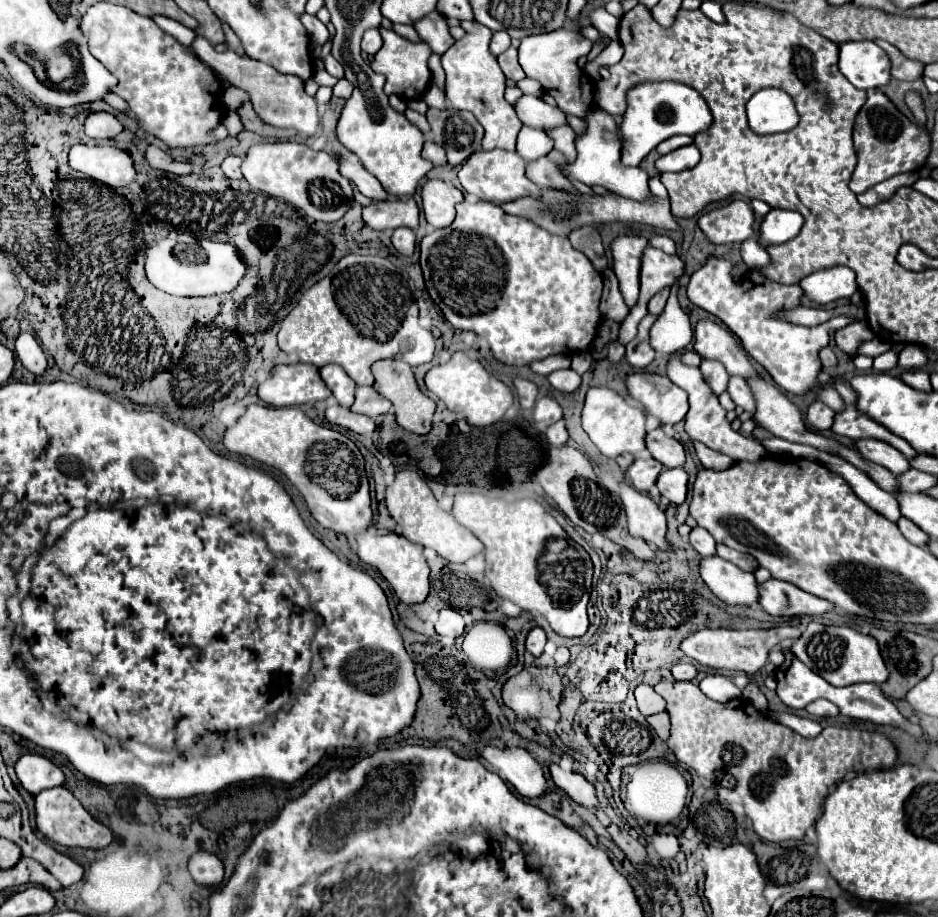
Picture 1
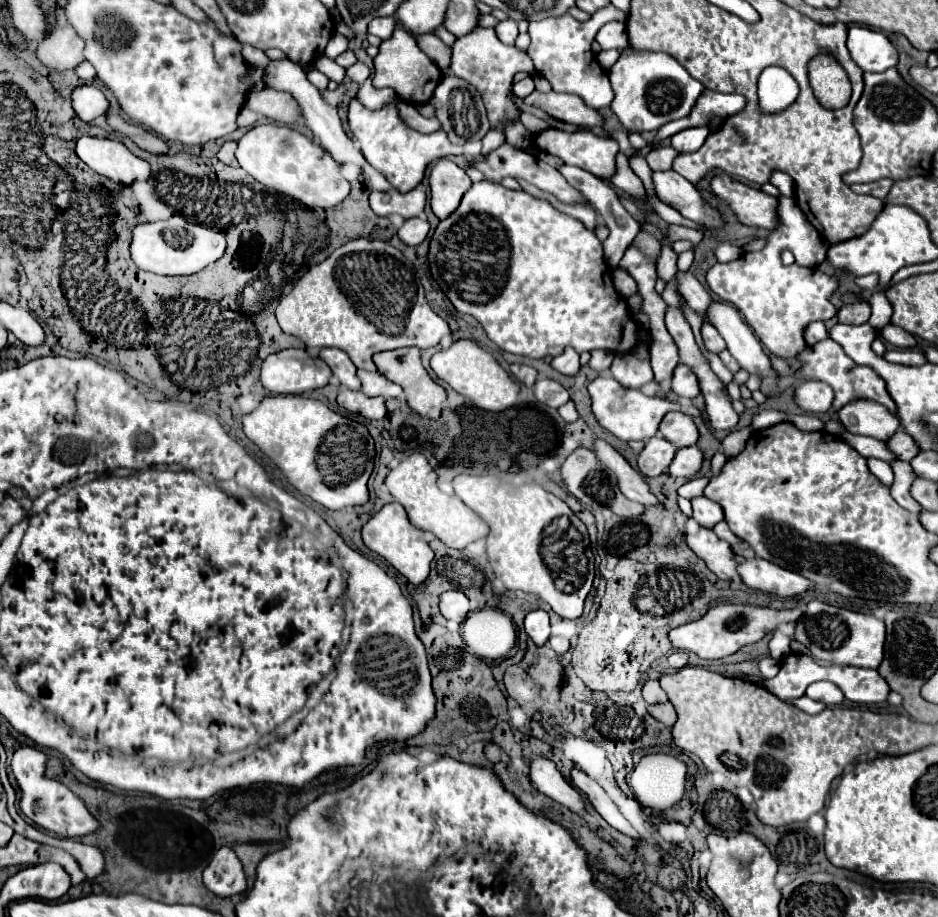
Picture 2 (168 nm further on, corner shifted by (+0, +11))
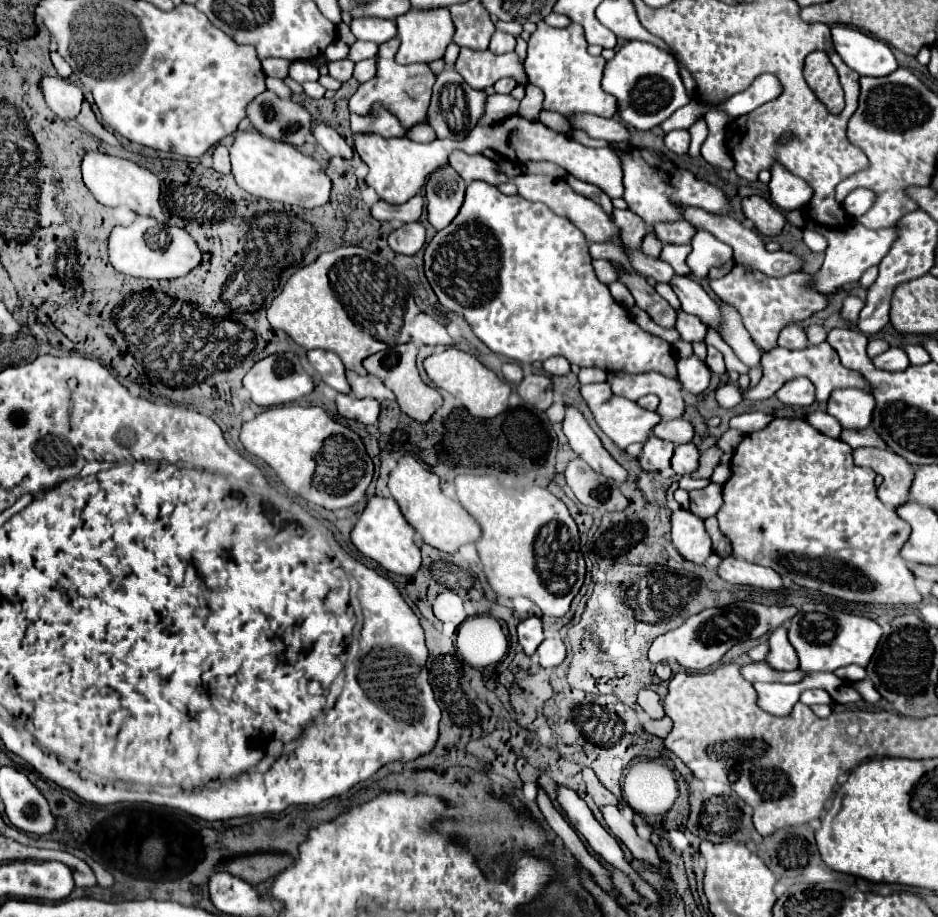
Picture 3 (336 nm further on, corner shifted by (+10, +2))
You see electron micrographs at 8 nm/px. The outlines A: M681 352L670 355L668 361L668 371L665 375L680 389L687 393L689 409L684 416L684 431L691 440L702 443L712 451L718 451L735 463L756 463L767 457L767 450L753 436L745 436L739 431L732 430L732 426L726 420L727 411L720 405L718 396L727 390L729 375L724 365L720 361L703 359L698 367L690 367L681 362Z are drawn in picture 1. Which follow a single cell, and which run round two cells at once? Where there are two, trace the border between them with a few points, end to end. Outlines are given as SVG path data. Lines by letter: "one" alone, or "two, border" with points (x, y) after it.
A: two, border (699, 367), (704, 382), (717, 396)

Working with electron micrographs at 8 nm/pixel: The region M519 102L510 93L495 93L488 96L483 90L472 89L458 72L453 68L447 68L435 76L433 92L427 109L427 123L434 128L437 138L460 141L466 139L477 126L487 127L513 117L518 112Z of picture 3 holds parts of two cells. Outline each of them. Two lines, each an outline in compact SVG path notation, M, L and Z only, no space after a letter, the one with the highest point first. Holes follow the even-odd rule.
M444 69L435 76L433 92L427 109L427 123L434 128L437 138L453 139L456 141L466 139L467 135L478 126L486 107L488 95L483 90L472 89L463 77L454 69Z
M495 93L486 98L484 115L478 121L478 126L487 127L496 122L502 122L504 119L516 115L520 107L520 101L514 99L510 93Z

